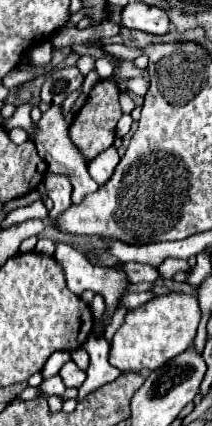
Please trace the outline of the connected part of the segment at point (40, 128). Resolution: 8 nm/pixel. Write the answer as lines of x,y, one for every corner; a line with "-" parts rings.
51,105
41,115
41,119
35,123
35,137
33,137
33,141
35,141
35,147
37,147
39,157
47,163
49,173
53,173
53,175
65,175
71,181
71,185
73,185
73,195
71,195
73,203
81,203
85,195
95,193
99,187
91,179
91,175
87,173
87,163
79,155
79,149
75,149
71,145
71,141
67,141
67,119
65,119
61,107
63,105

